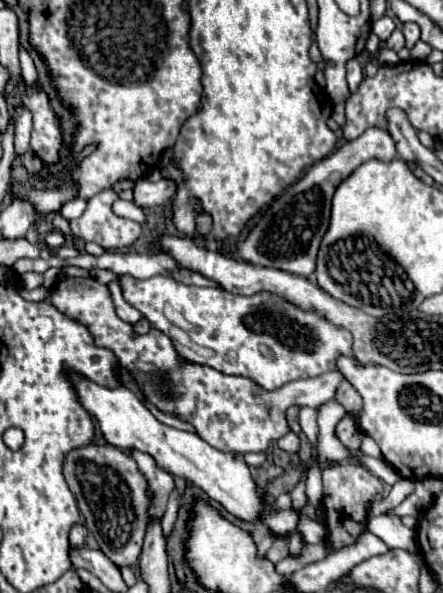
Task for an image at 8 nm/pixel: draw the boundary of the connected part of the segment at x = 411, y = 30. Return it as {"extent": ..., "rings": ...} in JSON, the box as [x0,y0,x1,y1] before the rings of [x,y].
{"extent":[402,22,420,48],"rings":[[[414,22],[404,24],[402,32],[404,32],[404,38],[406,38],[406,48],[412,48],[420,40],[420,26],[414,24]]]}

